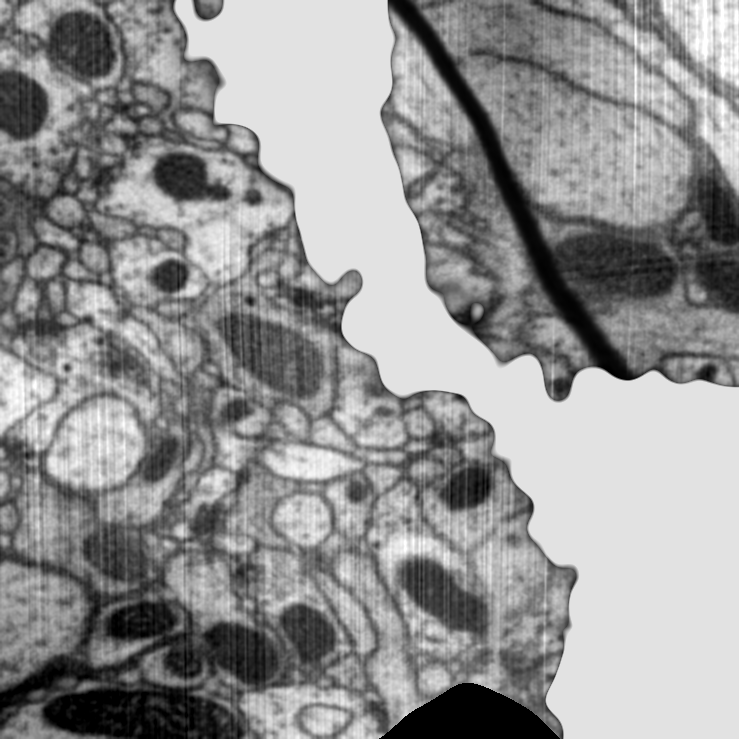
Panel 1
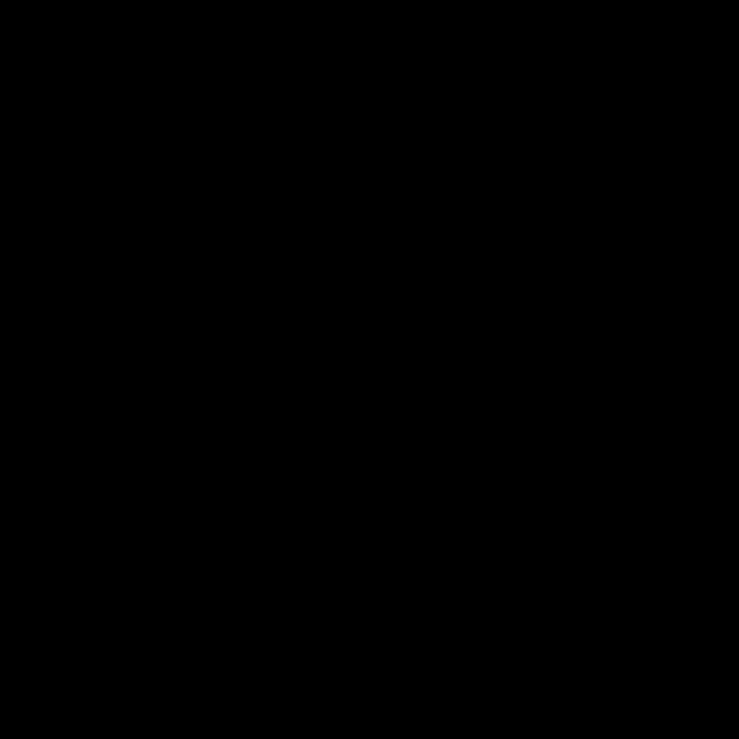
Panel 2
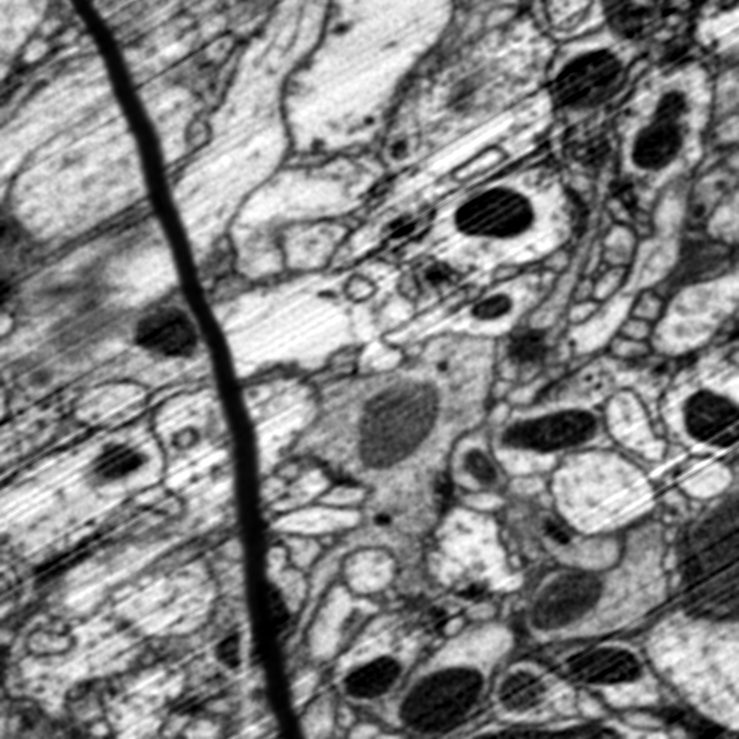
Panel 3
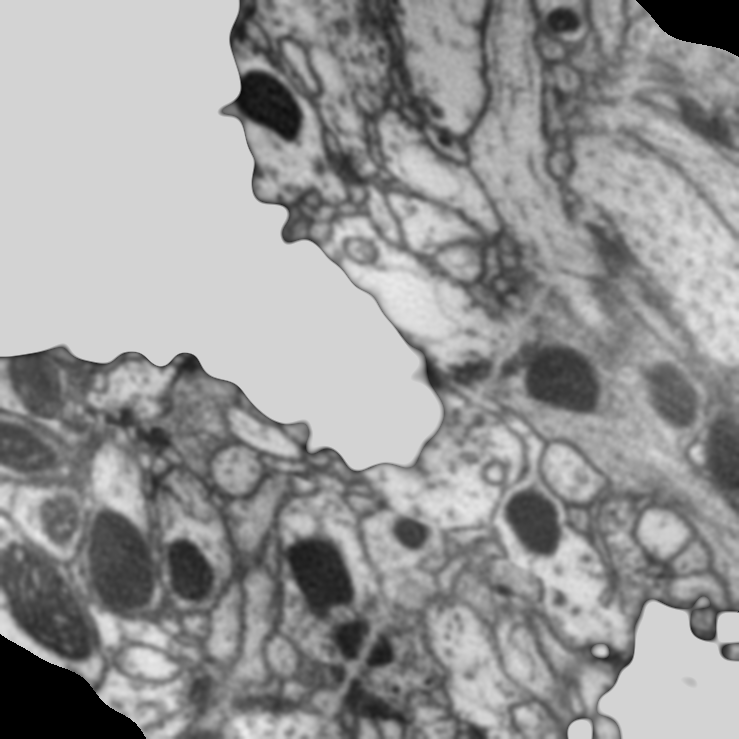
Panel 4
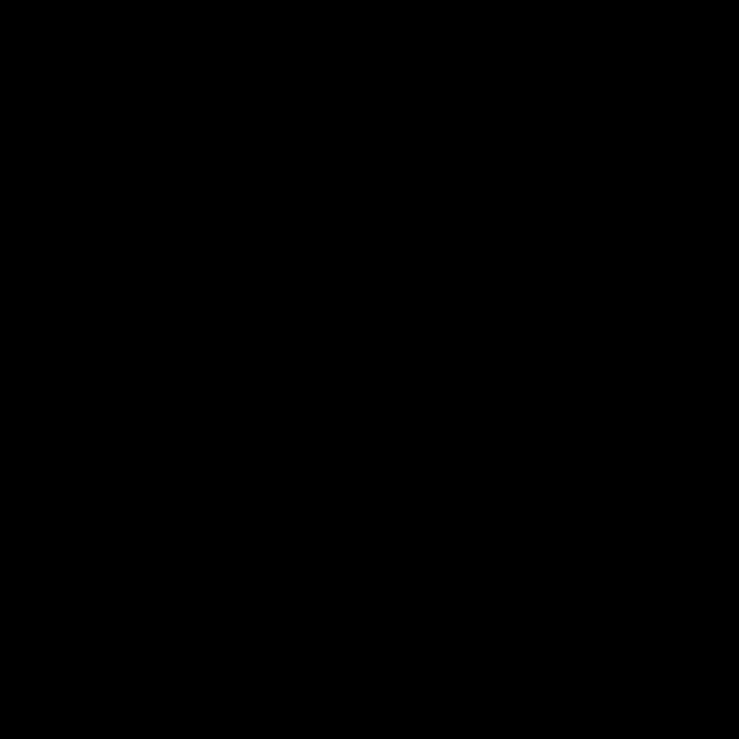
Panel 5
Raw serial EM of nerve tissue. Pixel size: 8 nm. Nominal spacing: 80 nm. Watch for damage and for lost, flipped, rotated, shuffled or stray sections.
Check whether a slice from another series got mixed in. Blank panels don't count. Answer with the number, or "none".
none

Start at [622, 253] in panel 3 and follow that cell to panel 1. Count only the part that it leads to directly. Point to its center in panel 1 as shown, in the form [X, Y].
[64, 211]

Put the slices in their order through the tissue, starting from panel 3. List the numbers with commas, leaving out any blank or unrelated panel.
3, 4, 1

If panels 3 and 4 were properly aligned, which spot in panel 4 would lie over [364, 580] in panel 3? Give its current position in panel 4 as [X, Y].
[240, 483]

